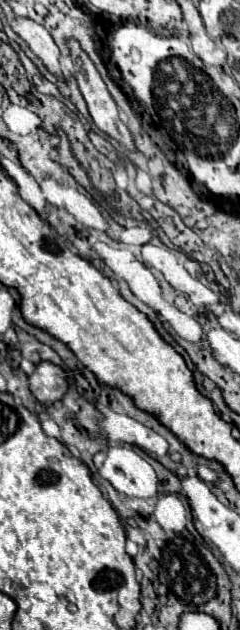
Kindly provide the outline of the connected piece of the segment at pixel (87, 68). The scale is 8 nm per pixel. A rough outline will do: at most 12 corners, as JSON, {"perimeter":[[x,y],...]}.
{"perimeter":[[77,41],[75,79],[95,125],[127,151],[135,143],[101,75]]}

